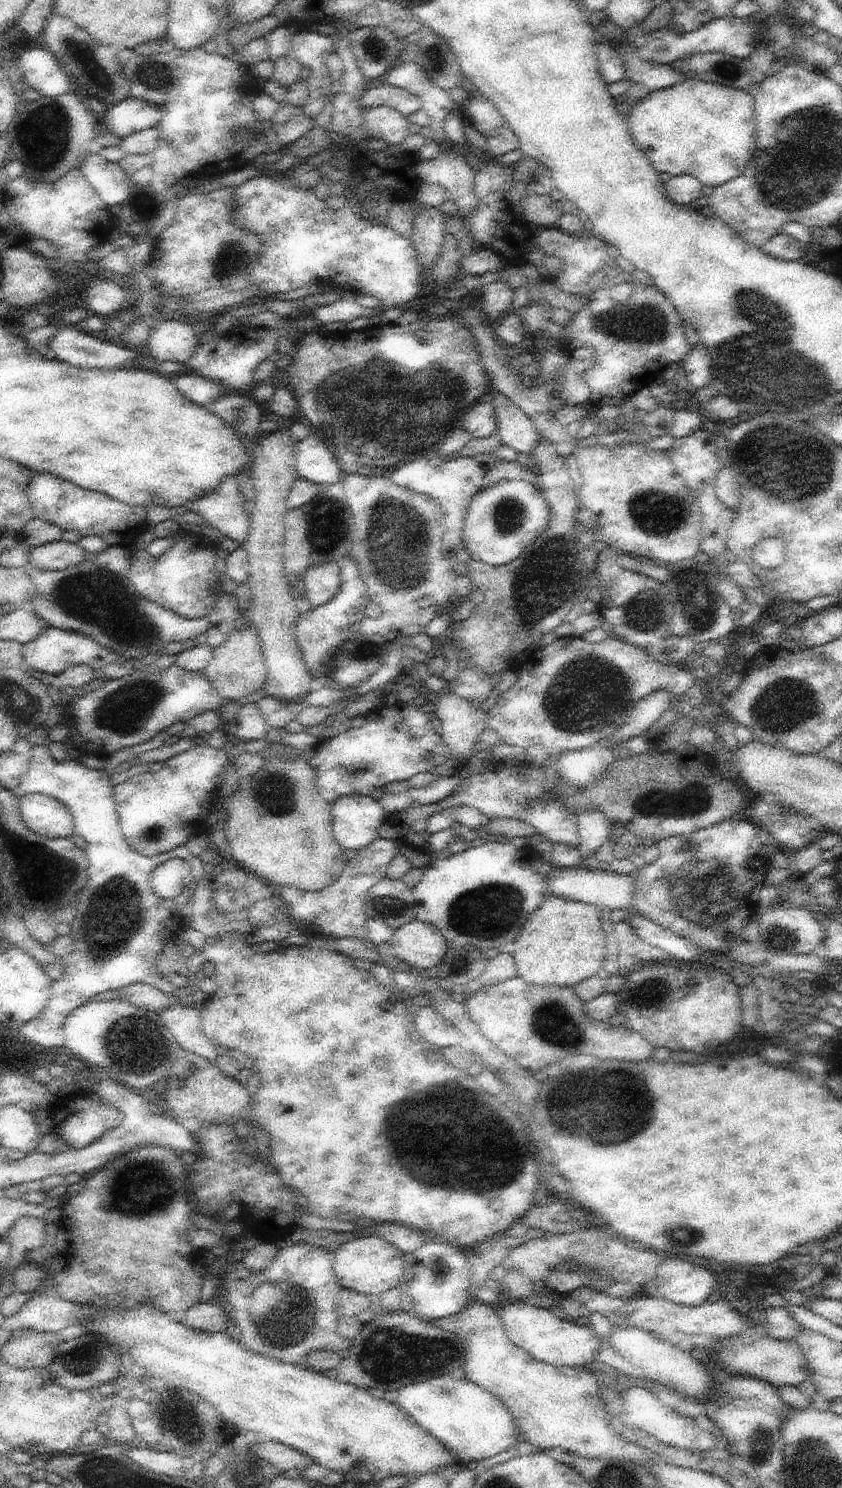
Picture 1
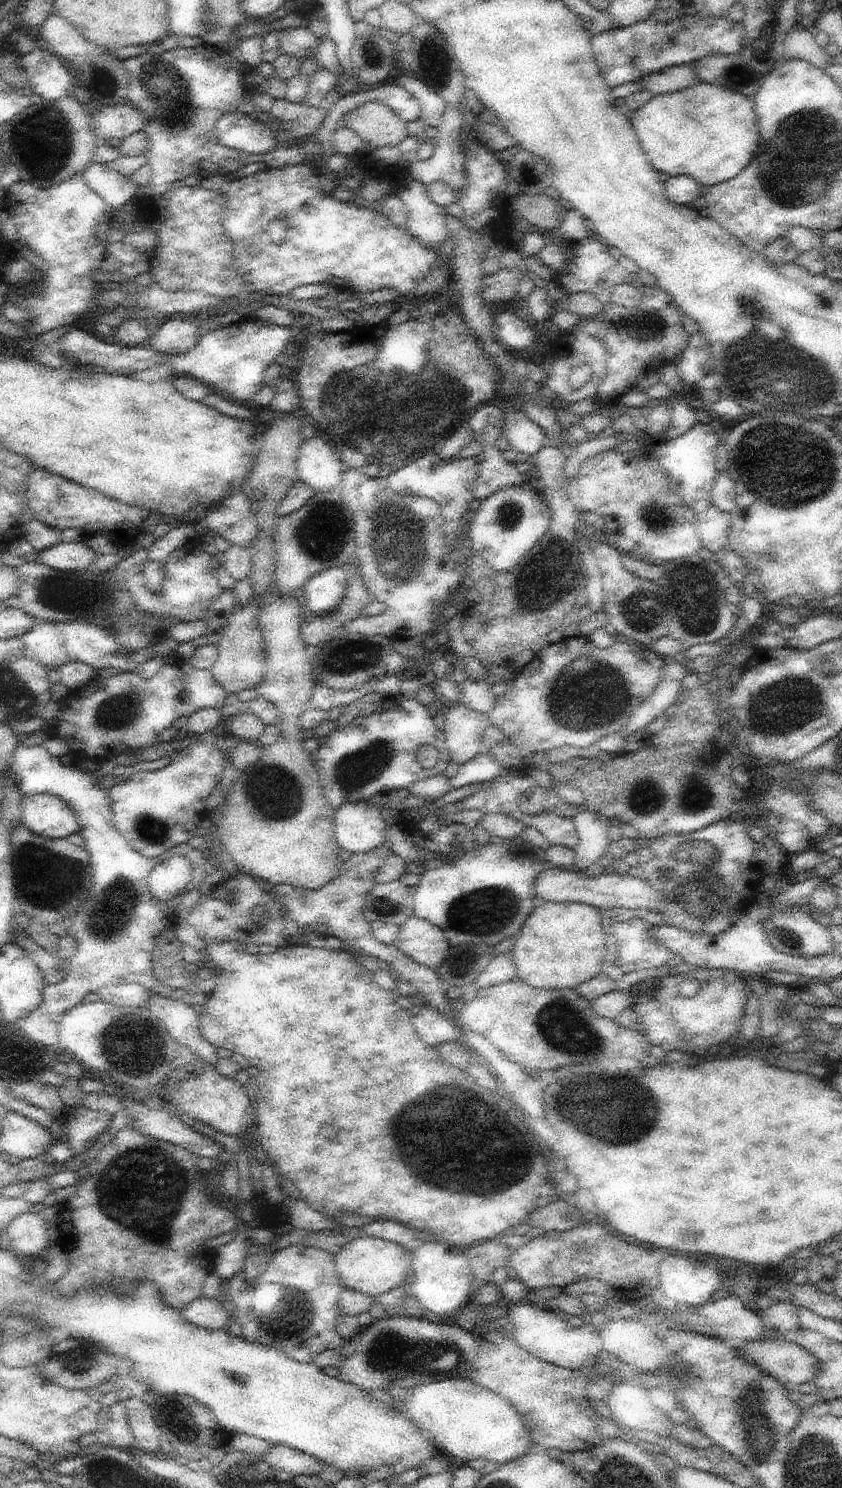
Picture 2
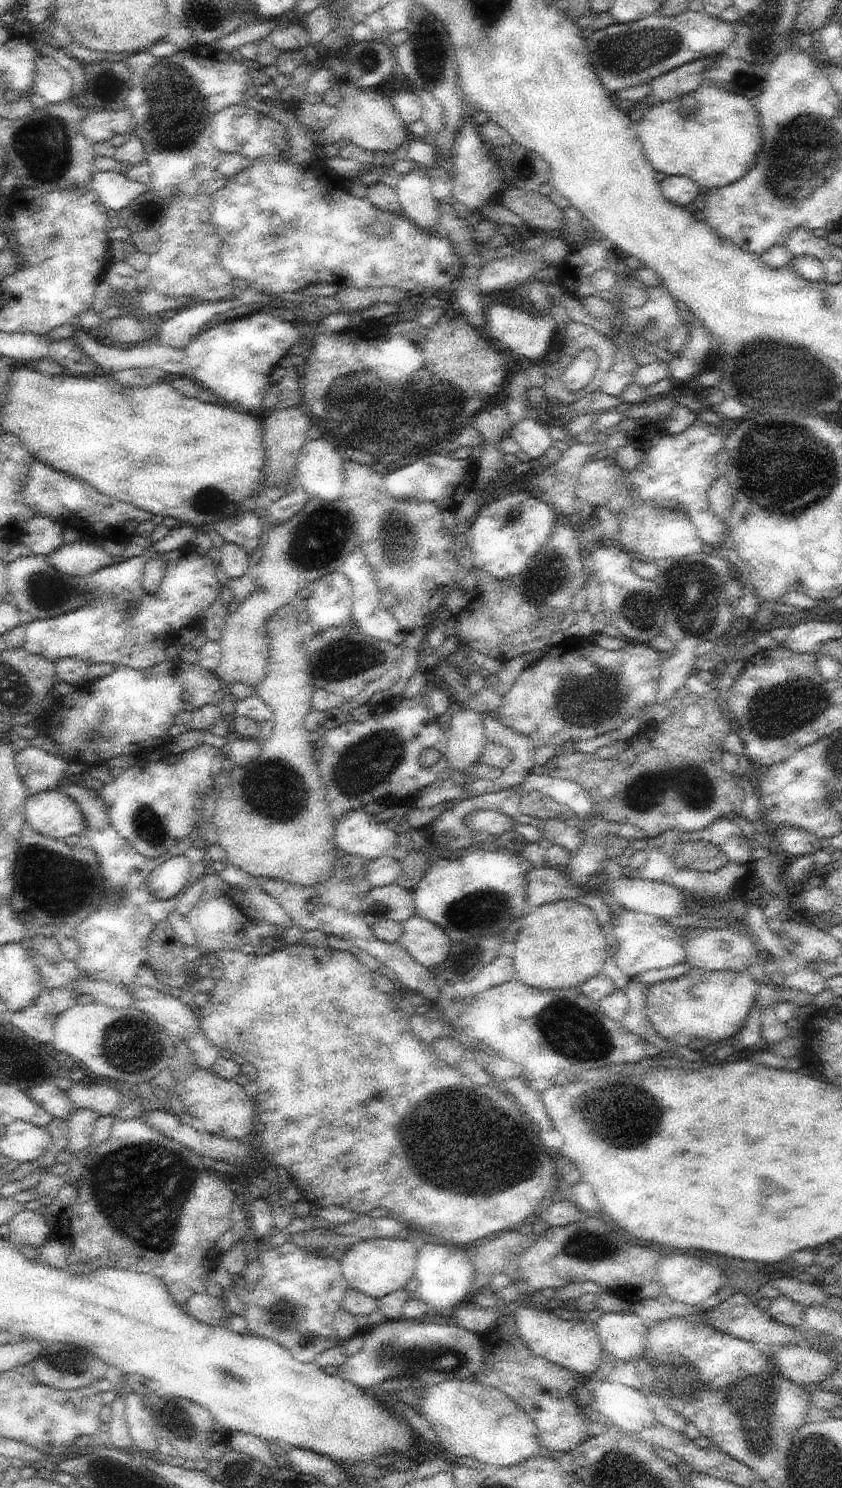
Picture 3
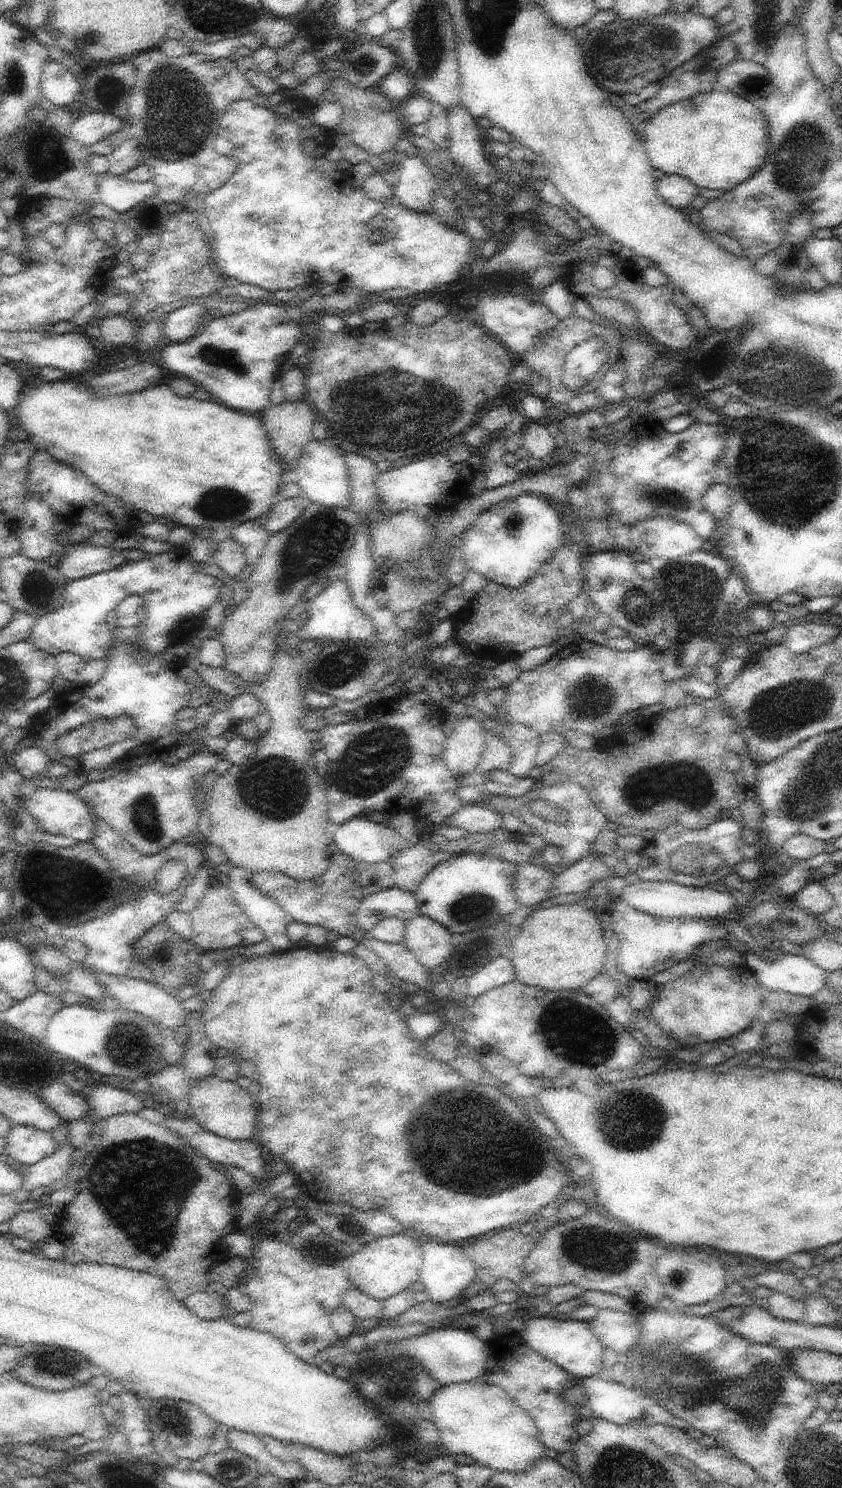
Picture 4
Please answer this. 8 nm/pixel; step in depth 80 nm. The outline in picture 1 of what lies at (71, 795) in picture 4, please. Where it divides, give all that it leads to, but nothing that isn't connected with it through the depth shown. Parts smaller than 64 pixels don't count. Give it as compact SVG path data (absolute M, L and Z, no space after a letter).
M27 793L21 798L20 812L26 826L44 838L70 837L75 833L70 809L50 795Z

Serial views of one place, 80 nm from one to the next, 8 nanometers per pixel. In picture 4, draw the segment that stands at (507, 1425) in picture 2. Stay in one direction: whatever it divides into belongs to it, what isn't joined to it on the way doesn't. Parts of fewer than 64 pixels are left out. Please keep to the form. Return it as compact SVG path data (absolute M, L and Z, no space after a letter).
M480 1381L442 1385L428 1401L441 1441L451 1456L464 1454L494 1471L524 1472L535 1465L546 1447L532 1417L506 1394L505 1390Z

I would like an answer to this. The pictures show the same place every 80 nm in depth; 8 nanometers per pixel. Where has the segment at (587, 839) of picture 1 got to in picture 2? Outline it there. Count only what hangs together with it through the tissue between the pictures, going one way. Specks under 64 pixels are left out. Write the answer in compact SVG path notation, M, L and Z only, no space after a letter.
M594 811L578 813L573 819L579 836L579 843L574 848L573 869L583 872L604 856L611 843L608 828L612 825L612 821Z

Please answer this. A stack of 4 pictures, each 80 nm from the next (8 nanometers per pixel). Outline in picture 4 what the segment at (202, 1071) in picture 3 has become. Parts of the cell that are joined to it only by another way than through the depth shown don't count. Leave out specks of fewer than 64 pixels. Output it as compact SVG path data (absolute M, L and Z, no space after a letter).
M214 1073L196 1080L190 1089L190 1106L192 1118L208 1132L232 1140L250 1139L255 1134L254 1128L259 1115L256 1097L240 1087L236 1081L219 1079Z

